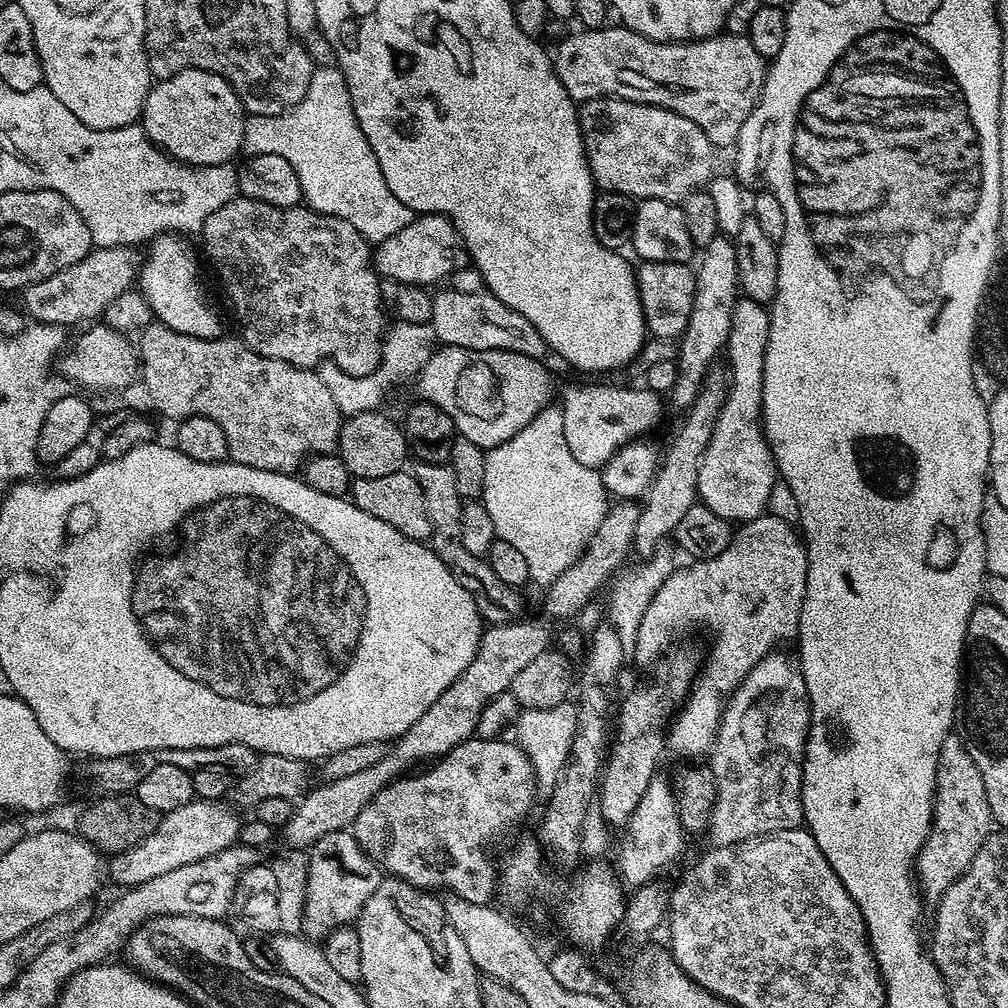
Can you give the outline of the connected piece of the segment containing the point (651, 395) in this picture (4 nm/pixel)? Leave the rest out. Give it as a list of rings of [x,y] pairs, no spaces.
[[[588,384],[585,388],[568,388],[564,392],[564,432],[570,438],[580,436],[578,455],[582,466],[603,469],[604,463],[618,449],[631,444],[643,432],[648,432],[664,416],[661,393],[651,392],[647,386],[618,388],[614,384]]]

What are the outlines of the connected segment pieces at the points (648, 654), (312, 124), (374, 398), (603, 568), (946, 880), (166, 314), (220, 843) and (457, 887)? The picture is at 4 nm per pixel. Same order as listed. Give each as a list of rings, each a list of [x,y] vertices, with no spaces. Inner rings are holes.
[[[765,514],[743,521],[735,529],[731,542],[726,550],[722,550],[722,554],[712,556],[709,560],[696,560],[689,568],[688,565],[681,566],[676,573],[665,578],[638,627],[634,659],[640,664],[652,666],[669,649],[671,640],[704,627],[708,627],[712,635],[708,660],[706,656],[688,699],[680,705],[667,729],[666,744],[669,749],[673,748],[680,756],[707,757],[711,753],[728,697],[748,677],[752,667],[762,662],[762,658],[773,655],[783,640],[797,639],[802,602],[806,598],[807,573],[808,549],[801,533],[791,523]]]
[[[313,67],[310,86],[302,98],[289,112],[277,116],[248,116],[244,121],[245,153],[282,154],[290,166],[294,166],[294,174],[298,174],[298,182],[302,182],[303,203],[334,218],[342,218],[368,239],[369,245],[382,243],[390,234],[398,234],[414,218],[413,209],[407,208],[386,186],[386,178],[382,178],[382,166],[378,166],[378,158],[374,150],[370,150],[370,142],[366,142],[366,134],[358,126],[358,118],[352,109],[352,99],[348,93],[348,84],[344,81],[344,73],[339,67]]]
[[[401,320],[395,321],[395,323],[384,334],[381,349],[382,370],[370,375],[354,376],[346,374],[338,365],[328,361],[324,361],[320,365],[318,371],[322,382],[325,383],[326,390],[333,395],[335,405],[338,406],[341,415],[349,417],[358,413],[377,411],[382,406],[381,402],[389,396],[396,386],[415,379],[428,364],[429,358],[438,344],[431,324],[406,323]]]
[[[616,502],[604,513],[602,522],[588,539],[588,545],[578,560],[566,569],[558,578],[547,585],[544,596],[544,612],[556,620],[568,620],[576,616],[592,600],[592,595],[600,587],[607,585],[621,567],[620,563],[628,556],[628,550],[633,547],[635,531],[641,505],[636,502]]]
[[[949,734],[942,742],[938,758],[932,831],[916,859],[914,875],[921,893],[927,899],[929,896],[932,902],[939,901],[946,889],[970,866],[974,854],[978,854],[993,828],[992,811],[986,798],[982,774],[978,766],[974,766],[974,758],[970,758],[959,735]]]
[[[175,232],[163,233],[147,245],[148,256],[143,261],[138,277],[139,291],[150,302],[153,317],[170,330],[203,340],[214,340],[221,335],[220,316],[204,289],[200,277],[200,260],[196,252],[188,248],[183,235]]]
[[[193,798],[193,800],[191,800],[191,802],[188,803],[186,806],[178,806],[178,810],[174,810],[173,812],[165,812],[165,813],[163,813],[163,815],[161,815],[161,817],[160,817],[160,825],[157,826],[155,828],[155,830],[152,831],[151,834],[149,836],[147,836],[147,838],[145,838],[144,841],[142,841],[142,843],[136,844],[136,845],[134,845],[134,847],[128,848],[124,852],[115,853],[115,855],[113,855],[111,857],[112,864],[111,864],[111,860],[110,860],[110,876],[113,876],[113,878],[116,879],[116,880],[128,880],[129,879],[128,881],[133,880],[133,881],[136,881],[136,882],[150,882],[150,878],[158,878],[158,874],[166,874],[166,873],[169,872],[169,870],[178,870],[178,866],[186,866],[186,862],[198,862],[198,858],[210,858],[210,854],[218,854],[218,850],[226,850],[228,847],[231,846],[231,844],[237,843],[237,840],[238,840],[238,837],[239,837],[239,834],[240,834],[241,821],[239,819],[236,820],[236,816],[235,815],[237,816],[237,813],[235,811],[233,811],[233,809],[231,807],[225,806],[223,803],[213,802],[211,800],[201,800],[199,798]],[[143,852],[148,852],[148,860],[144,856],[140,856],[140,855],[143,854]],[[135,856],[140,856],[140,857],[138,857],[137,860],[133,862],[133,864],[132,864],[132,872],[131,872],[131,870],[127,868],[127,864],[130,863],[131,860],[135,858]]]
[[[473,738],[471,740],[463,740],[458,746],[454,746],[454,750],[450,750],[446,755],[440,757],[431,765],[432,768],[429,772],[424,772],[421,776],[417,774],[408,774],[403,778],[396,780],[393,784],[388,784],[383,790],[380,791],[374,799],[372,799],[368,805],[362,810],[362,814],[358,814],[358,818],[351,826],[351,834],[358,842],[358,846],[363,848],[364,853],[367,856],[372,857],[372,861],[375,864],[379,864],[381,869],[389,877],[405,880],[408,884],[413,884],[416,888],[422,888],[425,890],[437,890],[436,888],[445,888],[445,893],[457,896],[458,898],[466,898],[466,902],[474,902],[475,904],[487,904],[493,898],[496,888],[498,889],[498,864],[496,868],[496,847],[499,844],[504,844],[508,840],[508,834],[528,816],[528,811],[531,810],[532,804],[526,797],[520,796],[525,792],[526,795],[537,795],[538,789],[535,785],[536,776],[533,774],[532,768],[529,767],[529,759],[526,758],[526,754],[522,751],[516,750],[508,752],[514,748],[513,741],[508,738],[497,738],[494,740],[482,740],[479,738]],[[525,780],[528,785],[523,788],[520,783]],[[512,795],[520,796],[517,800],[512,800]]]

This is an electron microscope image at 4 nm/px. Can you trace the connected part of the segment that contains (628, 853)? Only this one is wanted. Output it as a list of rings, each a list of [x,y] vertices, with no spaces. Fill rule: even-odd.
[[[658,774],[646,786],[646,794],[642,794],[642,802],[634,810],[623,829],[624,841],[620,844],[620,857],[614,860],[618,876],[629,889],[635,890],[646,883],[655,881],[676,860],[676,855],[684,848],[686,829],[680,823],[680,806],[673,785],[663,780]]]

